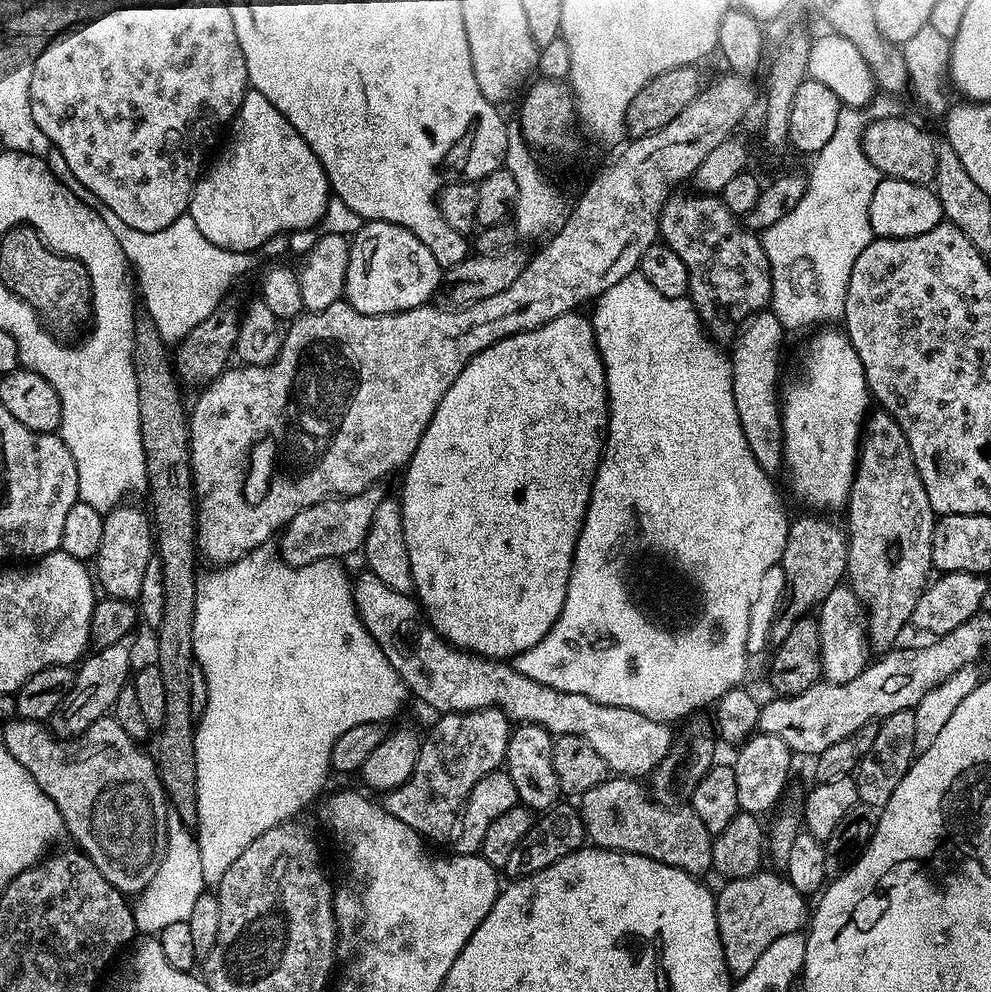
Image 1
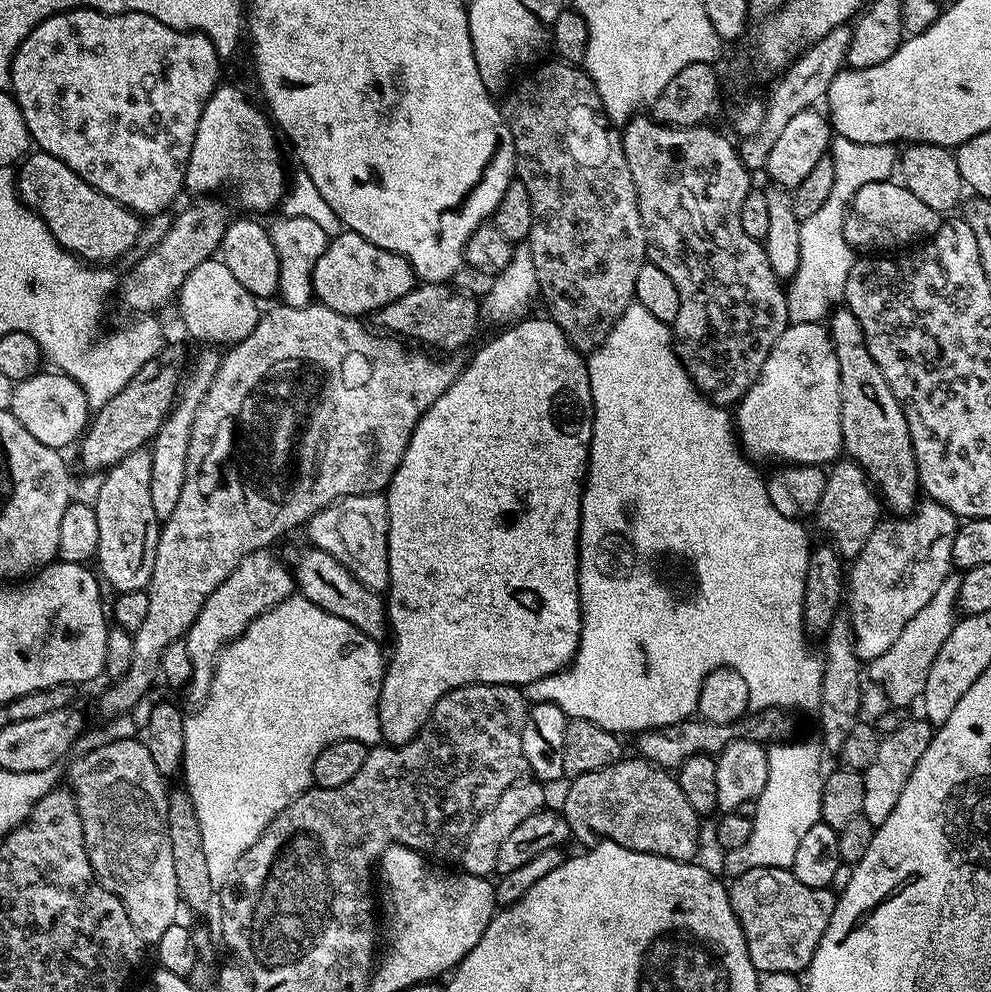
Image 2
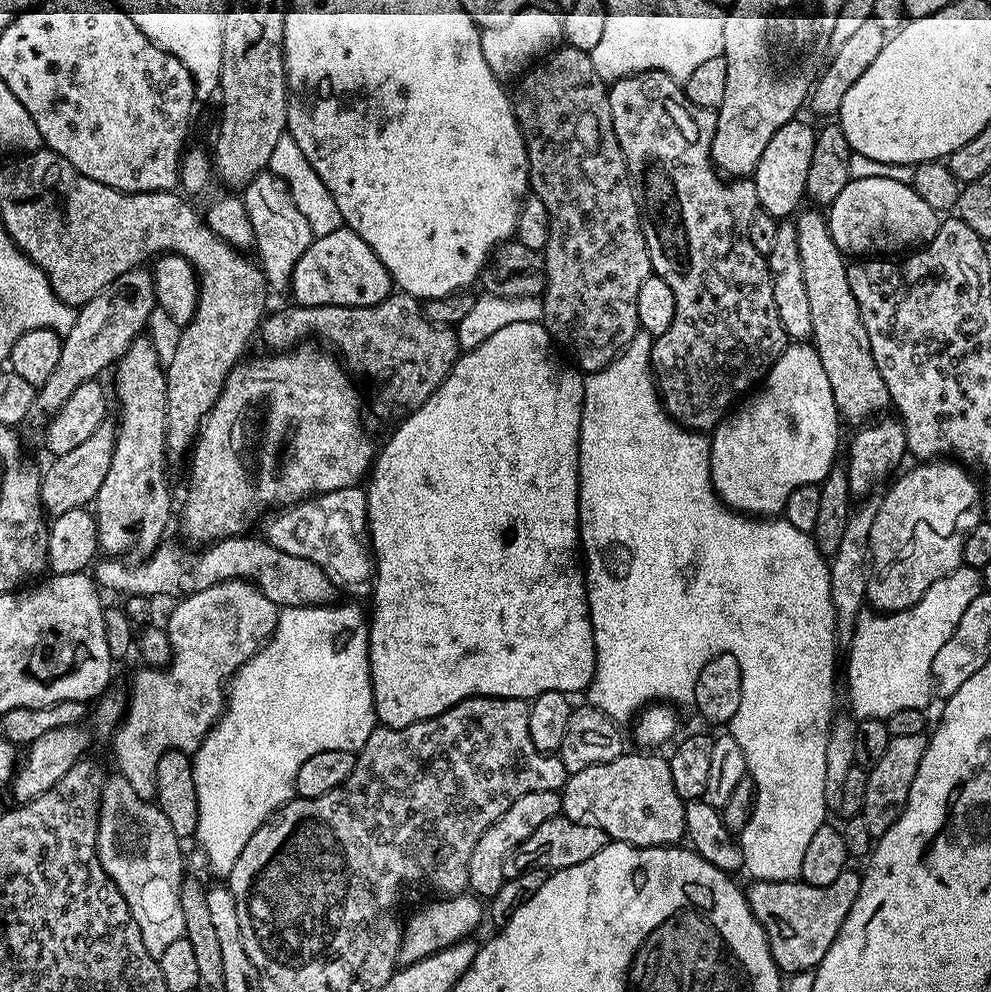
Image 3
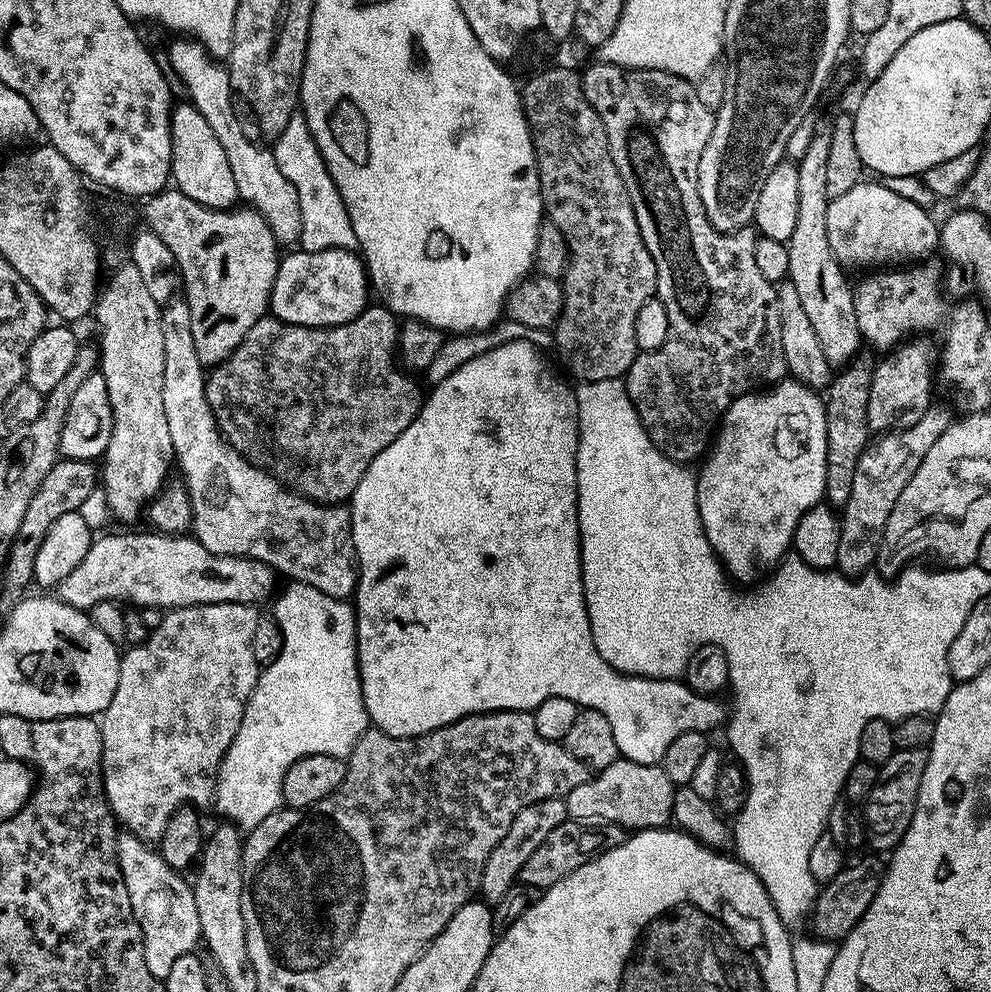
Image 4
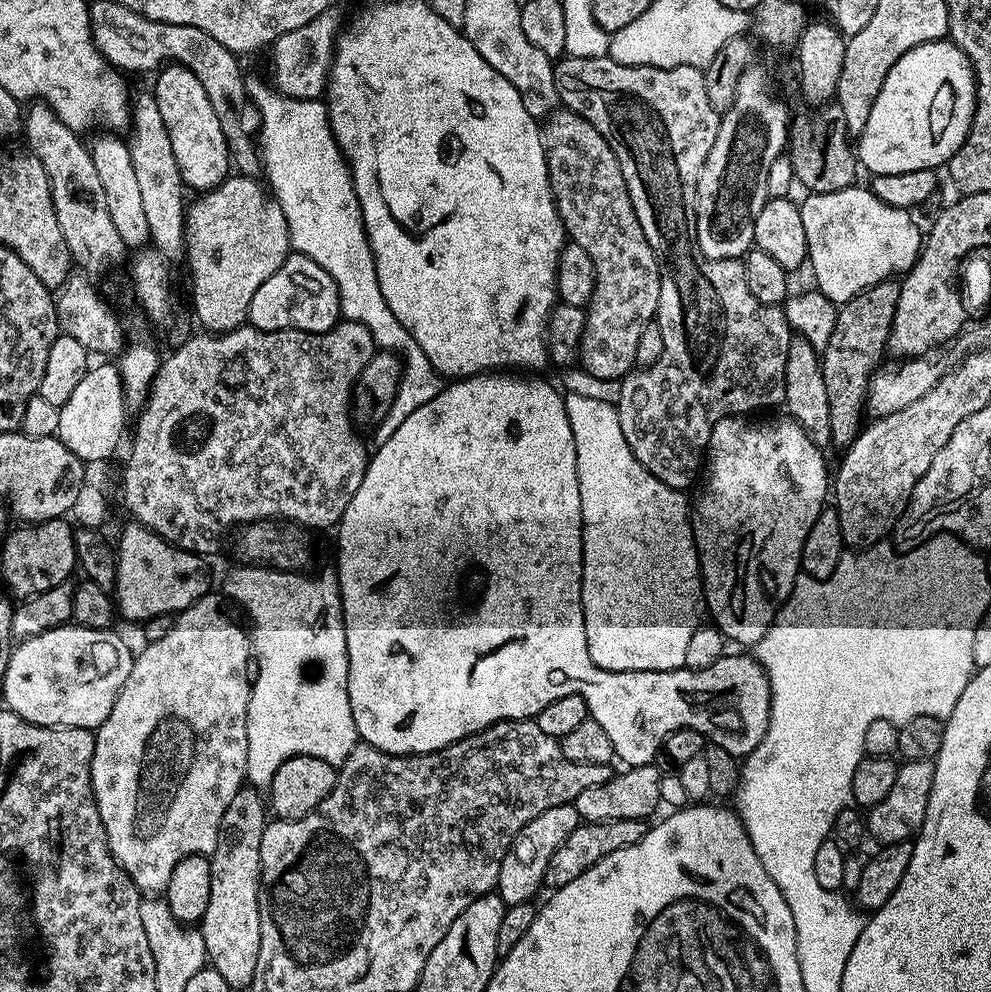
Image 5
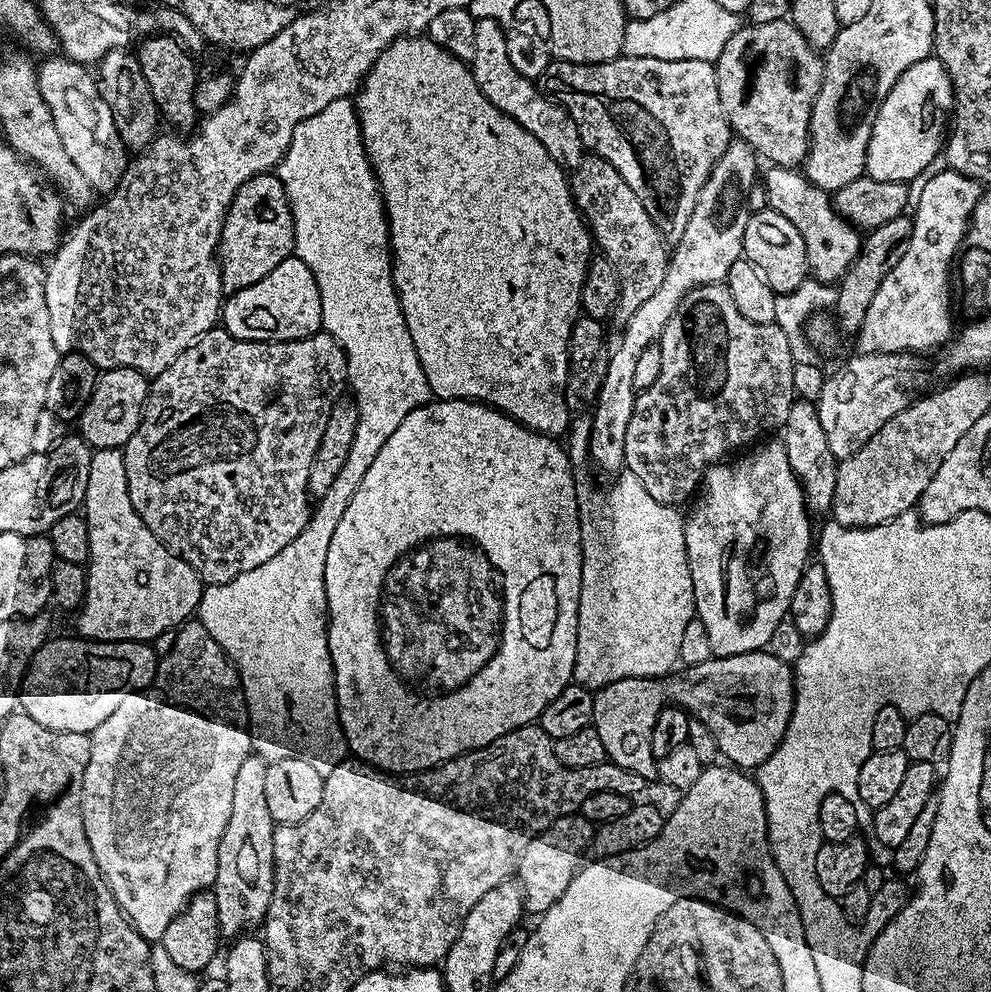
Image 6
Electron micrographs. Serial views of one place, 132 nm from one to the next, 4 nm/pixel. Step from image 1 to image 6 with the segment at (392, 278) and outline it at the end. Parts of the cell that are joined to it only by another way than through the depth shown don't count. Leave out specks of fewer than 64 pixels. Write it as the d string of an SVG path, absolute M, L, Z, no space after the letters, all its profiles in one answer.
M290 255L254 286L231 293L222 304L222 326L235 340L301 340L322 328L322 298L306 262Z

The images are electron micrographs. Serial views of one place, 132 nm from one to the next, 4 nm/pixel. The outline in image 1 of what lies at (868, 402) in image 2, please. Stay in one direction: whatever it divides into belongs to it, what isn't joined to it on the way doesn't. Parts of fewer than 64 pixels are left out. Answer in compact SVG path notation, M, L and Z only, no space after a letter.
M873 411L866 421L860 442L860 457L856 460L854 482L848 492L847 512L846 580L852 593L864 605L868 643L875 651L877 648L877 653L883 654L899 641L896 639L899 638L900 631L904 627L909 627L914 608L930 583L930 577L934 572L930 546L938 519L938 513L930 506L930 498L926 498L926 486L922 486L918 466L914 466L914 454L910 454L910 442L906 442L906 434L902 426L898 426L896 419L886 411Z

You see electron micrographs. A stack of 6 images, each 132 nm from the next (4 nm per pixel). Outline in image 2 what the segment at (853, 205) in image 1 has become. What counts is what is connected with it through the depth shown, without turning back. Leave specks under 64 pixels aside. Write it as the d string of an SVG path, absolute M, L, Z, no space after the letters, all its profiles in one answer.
M835 135L828 151L834 162L834 183L828 198L815 214L801 221L799 230L799 264L789 279L785 296L788 319L795 324L819 323L843 299L846 278L856 259L845 242L844 216L853 195L872 181L889 179L896 168L898 150L888 143L856 143Z

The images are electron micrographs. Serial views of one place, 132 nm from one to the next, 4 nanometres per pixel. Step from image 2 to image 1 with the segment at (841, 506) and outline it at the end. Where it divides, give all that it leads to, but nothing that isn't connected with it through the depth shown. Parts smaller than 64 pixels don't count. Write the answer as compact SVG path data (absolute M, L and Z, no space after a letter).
M824 514L800 516L788 525L788 537L784 553L780 559L779 571L784 571L784 588L788 591L788 601L784 604L784 613L772 624L773 645L783 642L790 634L790 626L803 616L809 615L830 590L841 587L848 570L848 533Z

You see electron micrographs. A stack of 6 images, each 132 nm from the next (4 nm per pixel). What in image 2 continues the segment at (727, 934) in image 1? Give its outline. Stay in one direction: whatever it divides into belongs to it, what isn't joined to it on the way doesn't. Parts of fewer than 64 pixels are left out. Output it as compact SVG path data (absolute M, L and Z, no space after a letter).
M751 868L735 877L731 883L728 888L730 906L742 926L746 946L750 950L750 962L754 962L757 972L803 973L818 950L818 942L822 942L822 934L826 934L826 926L830 926L830 918L838 899L837 893L831 887L805 886L786 868Z

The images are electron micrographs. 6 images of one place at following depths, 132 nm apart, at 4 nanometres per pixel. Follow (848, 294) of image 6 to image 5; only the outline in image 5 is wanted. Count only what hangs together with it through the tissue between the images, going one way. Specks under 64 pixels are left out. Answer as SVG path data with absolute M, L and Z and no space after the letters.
M895 279L883 280L865 292L859 292L850 298L850 302L839 305L833 333L824 350L819 353L830 406L831 443L837 444L837 449L849 448L862 431L860 419L866 416L868 384L872 381L873 372L885 359L899 293L900 285Z

